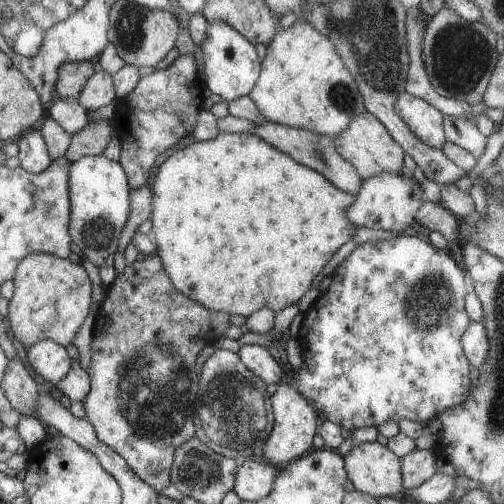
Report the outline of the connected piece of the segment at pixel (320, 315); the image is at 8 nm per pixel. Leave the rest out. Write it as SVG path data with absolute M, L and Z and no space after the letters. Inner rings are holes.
M396 236L391 240L378 240L357 244L351 254L337 266L331 274L331 284L321 293L310 306L302 312L300 330L297 330L295 340L300 344L301 365L293 369L293 383L304 398L313 402L317 412L332 424L338 425L347 431L354 429L377 427L383 422L399 422L409 420L427 424L437 414L452 409L455 404L465 400L465 392L469 386L469 364L461 348L461 334L469 326L469 316L463 310L465 298L465 278L457 264L443 252L443 249L433 247L427 240L419 240L415 236Z

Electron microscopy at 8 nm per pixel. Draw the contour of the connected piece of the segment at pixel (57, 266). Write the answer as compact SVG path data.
M33 253L19 263L12 281L13 294L8 300L6 317L18 342L25 349L41 340L51 340L63 347L71 344L91 302L91 284L83 266L55 255Z

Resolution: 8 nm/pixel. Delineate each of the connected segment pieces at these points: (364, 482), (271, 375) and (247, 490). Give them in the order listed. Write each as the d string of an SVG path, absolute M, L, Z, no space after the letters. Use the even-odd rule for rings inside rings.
M363 442L345 454L345 471L353 487L372 498L393 497L401 490L399 458L379 442Z
M247 344L239 347L240 362L267 386L280 383L281 368L263 346Z
M253 458L245 459L239 464L232 492L235 492L241 501L255 502L271 492L277 468L265 462L256 462Z

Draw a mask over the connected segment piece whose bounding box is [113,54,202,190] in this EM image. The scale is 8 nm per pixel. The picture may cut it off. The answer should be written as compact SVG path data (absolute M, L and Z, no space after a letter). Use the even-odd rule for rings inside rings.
M179 55L169 66L142 75L137 85L115 102L113 127L120 142L117 162L128 176L128 188L147 183L155 158L191 133L201 109L201 85L193 55Z

